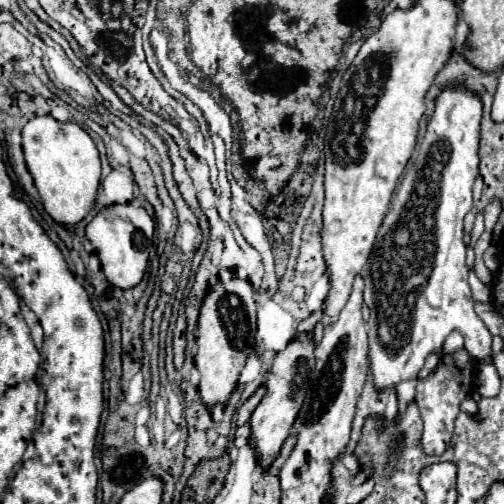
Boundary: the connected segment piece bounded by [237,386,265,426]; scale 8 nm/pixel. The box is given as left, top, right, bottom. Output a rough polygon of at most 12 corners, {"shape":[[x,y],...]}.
{"shape":[[261,386],[237,412],[237,424],[249,422],[253,410],[265,396]]}

